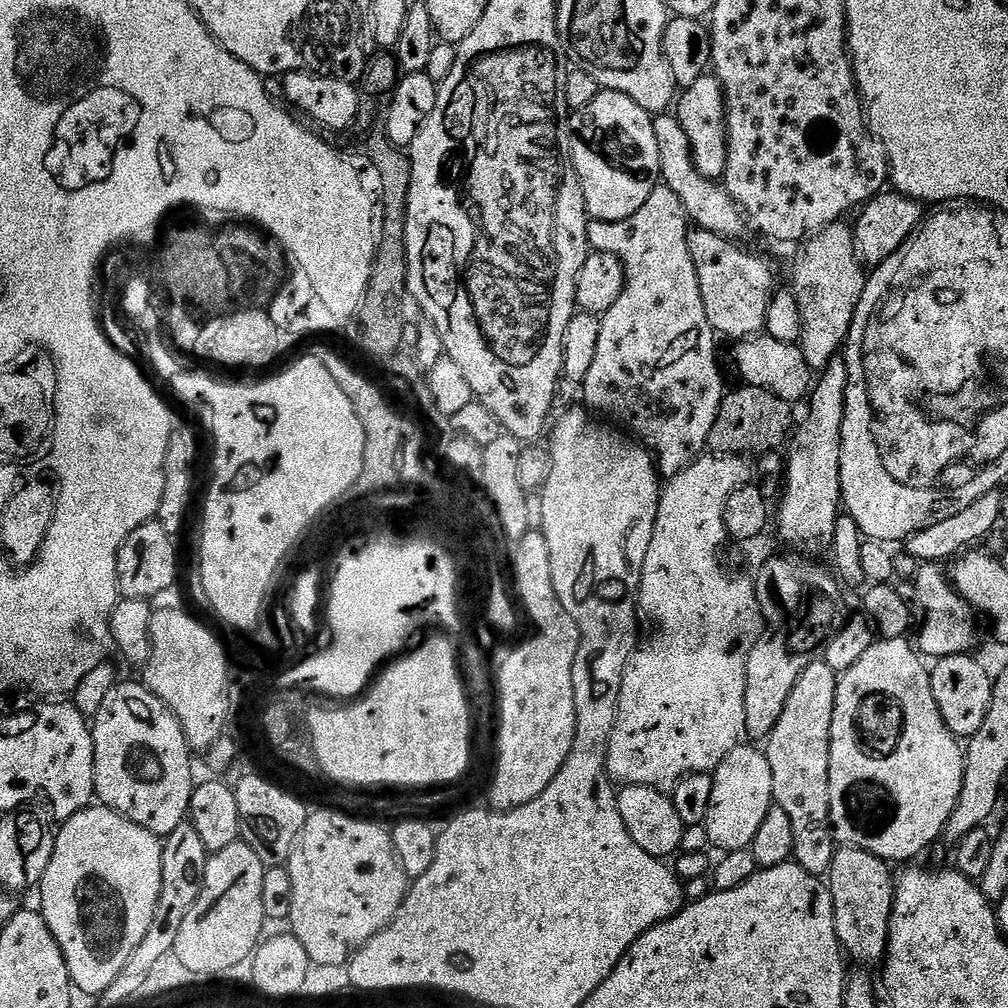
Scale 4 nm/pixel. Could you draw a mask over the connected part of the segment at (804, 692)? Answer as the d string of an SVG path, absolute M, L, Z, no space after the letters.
M823 659L802 670L802 678L790 690L782 718L766 737L766 755L774 778L775 807L786 810L794 829L792 860L810 874L827 877L838 845L830 822L830 734L834 722L838 674Z

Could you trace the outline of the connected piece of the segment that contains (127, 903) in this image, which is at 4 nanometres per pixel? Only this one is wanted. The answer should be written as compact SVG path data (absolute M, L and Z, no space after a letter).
M89 806L83 808L78 814L74 814L69 820L63 821L56 832L56 845L54 854L50 858L50 866L46 866L46 874L40 879L38 893L40 892L39 911L42 913L44 920L50 926L54 938L64 955L64 961L68 967L68 977L72 979L72 987L77 993L85 992L88 996L103 997L104 993L109 991L122 970L130 954L134 953L142 938L146 935L146 930L150 928L150 922L153 921L155 907L158 906L159 890L162 889L162 864L163 864L164 845L161 837L155 836L150 830L130 822L124 816L112 811L111 808L103 806Z

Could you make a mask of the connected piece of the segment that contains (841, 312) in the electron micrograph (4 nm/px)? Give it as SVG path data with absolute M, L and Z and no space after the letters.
M844 222L831 224L821 232L812 233L799 248L800 253L792 264L790 285L800 311L798 343L808 367L823 370L843 349L850 334L858 302L864 293L866 268L856 255L856 233L849 225L847 228Z

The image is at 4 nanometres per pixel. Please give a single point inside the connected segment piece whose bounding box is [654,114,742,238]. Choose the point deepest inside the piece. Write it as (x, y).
(708, 205)

